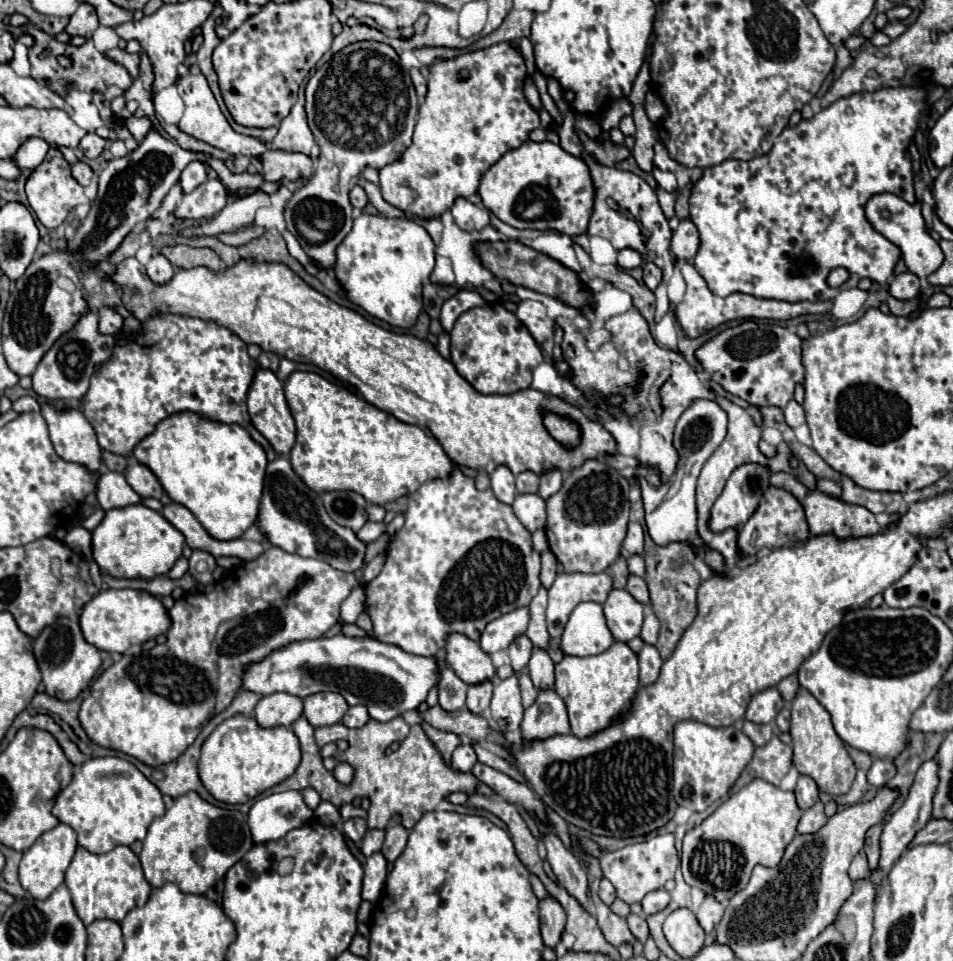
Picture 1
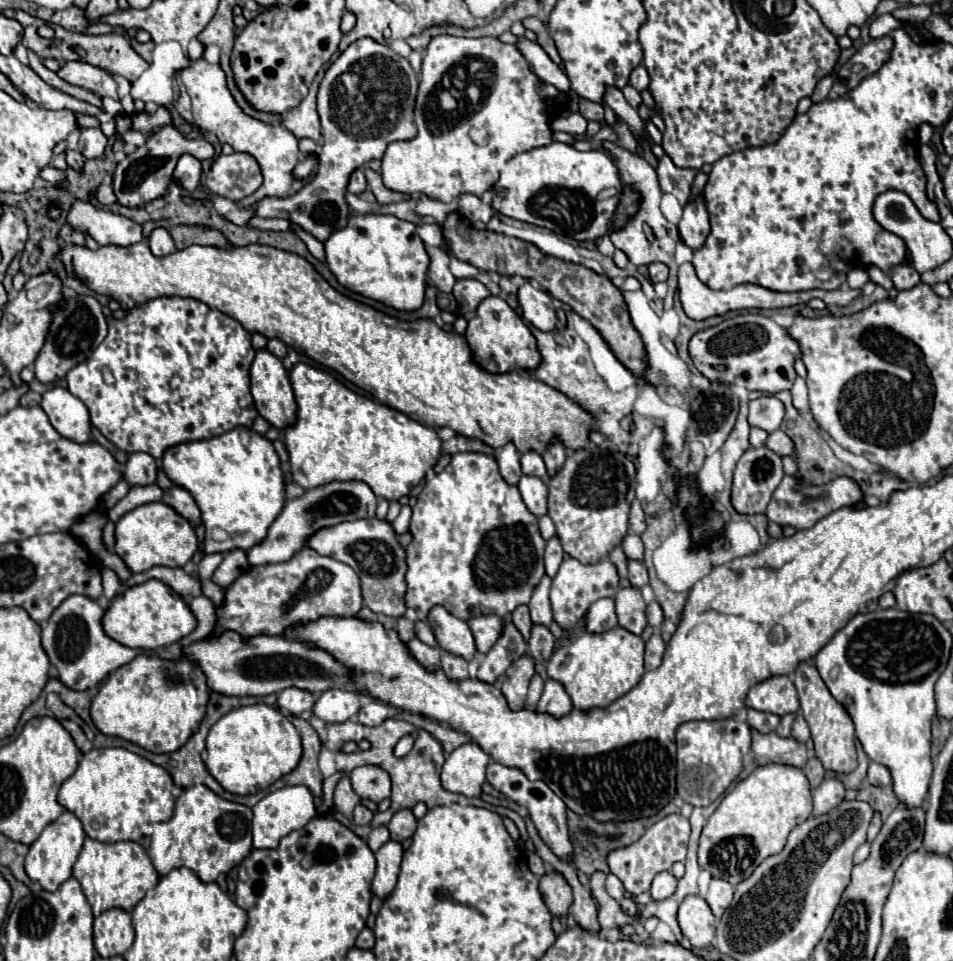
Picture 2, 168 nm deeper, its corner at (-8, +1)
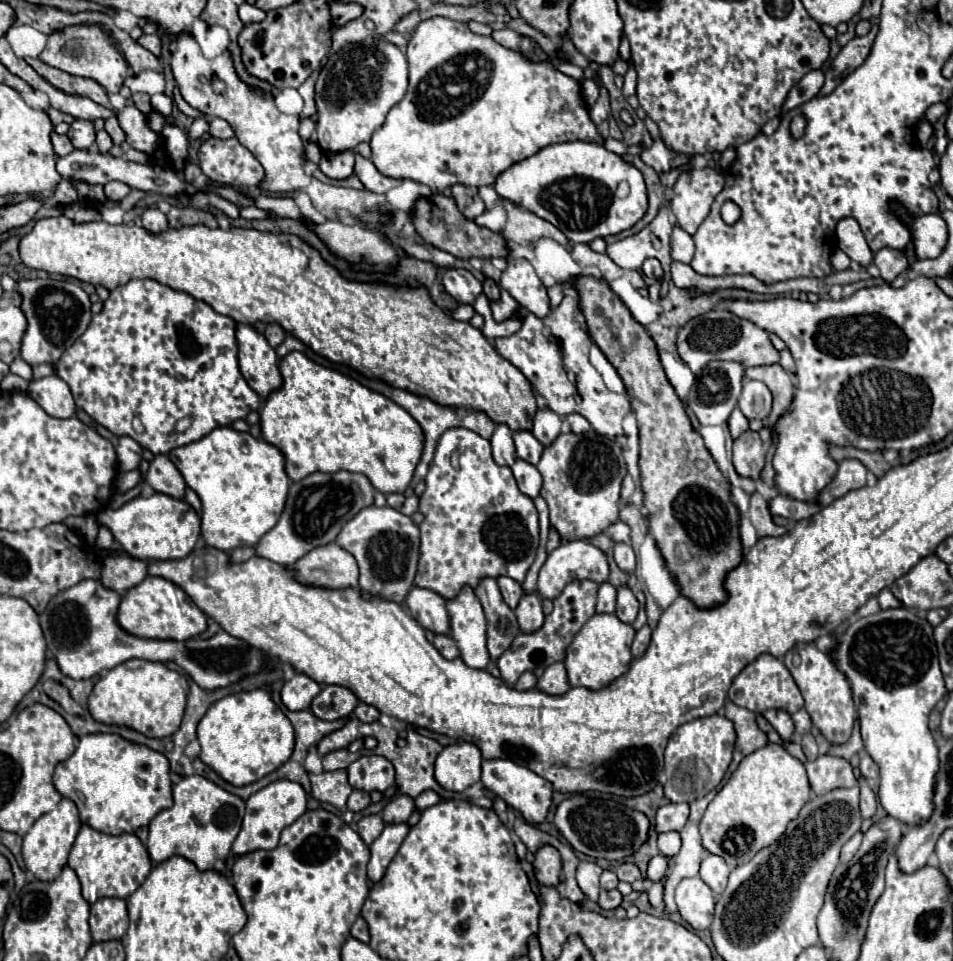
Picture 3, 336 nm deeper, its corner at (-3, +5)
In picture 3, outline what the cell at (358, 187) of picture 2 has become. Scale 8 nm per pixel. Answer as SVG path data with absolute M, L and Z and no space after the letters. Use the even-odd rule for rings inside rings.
M323 151L321 161L319 161L319 169L331 177L331 179L345 179L353 173L353 165L355 165L355 157L353 151L341 151L341 153L333 153L333 151Z

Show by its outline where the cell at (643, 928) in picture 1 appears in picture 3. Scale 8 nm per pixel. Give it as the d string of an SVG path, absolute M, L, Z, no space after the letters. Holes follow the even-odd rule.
M613 889L613 891L601 891L599 899L597 899L597 905L601 909L605 909L605 911L617 909L621 905L621 893L617 889Z

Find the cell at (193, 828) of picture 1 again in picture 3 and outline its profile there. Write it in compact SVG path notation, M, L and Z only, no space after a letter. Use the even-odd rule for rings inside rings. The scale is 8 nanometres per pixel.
M201 775L183 777L173 787L173 799L173 807L163 809L149 823L147 851L151 859L161 863L171 855L181 855L193 861L201 871L213 869L217 859L225 859L231 853L231 843L241 829L245 801Z

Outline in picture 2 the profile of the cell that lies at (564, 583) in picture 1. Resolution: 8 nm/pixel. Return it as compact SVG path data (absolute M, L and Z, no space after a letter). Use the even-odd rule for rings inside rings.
M568 557L562 561L556 577L552 579L552 589L550 589L550 601L552 601L552 611L554 611L554 621L564 629L570 631L578 625L578 621L584 617L588 607L602 597L614 597L618 589L618 571L616 567L608 561L602 559L596 565L582 565L580 561Z

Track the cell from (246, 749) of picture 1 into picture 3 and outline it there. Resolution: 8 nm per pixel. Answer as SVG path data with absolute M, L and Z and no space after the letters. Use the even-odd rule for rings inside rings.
M265 689L241 691L241 693L233 693L233 695L227 695L223 699L215 701L197 725L197 739L201 743L199 759L203 763L207 763L211 769L215 769L227 783L239 785L239 787L255 783L257 779L275 771L275 767L281 767L291 757L293 745L295 745L293 727L291 727L289 719L273 703L271 695Z

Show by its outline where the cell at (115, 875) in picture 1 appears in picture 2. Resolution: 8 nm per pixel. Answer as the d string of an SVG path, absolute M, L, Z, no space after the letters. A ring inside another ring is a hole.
M86 839L80 851L80 857L74 865L74 877L82 885L82 891L92 907L94 917L108 909L124 909L132 911L144 895L156 887L158 873L150 863L146 851L134 841L120 841L120 843L100 843L96 839Z

